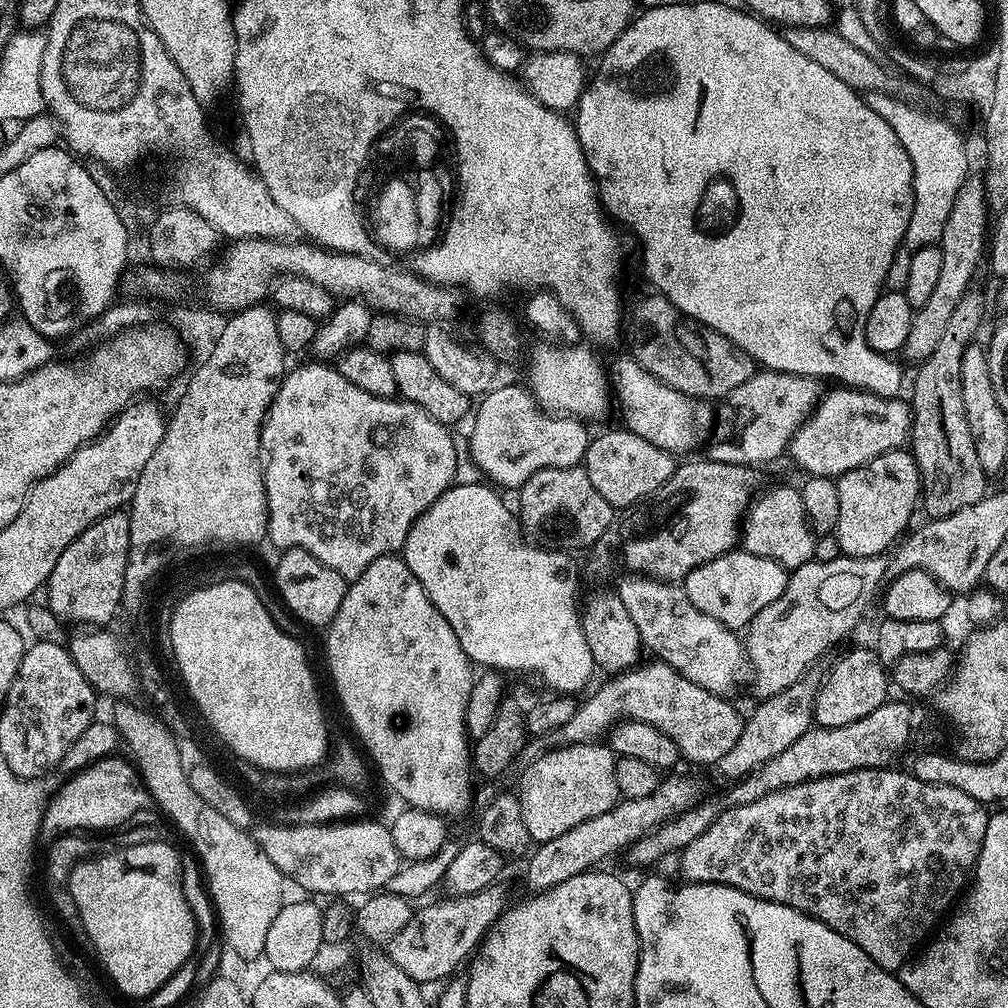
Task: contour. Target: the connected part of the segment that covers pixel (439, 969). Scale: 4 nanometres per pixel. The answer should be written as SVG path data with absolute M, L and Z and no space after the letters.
M497 882L486 886L486 890L478 890L478 894L449 895L444 898L448 900L428 904L425 908L417 907L410 922L406 922L402 930L398 930L393 940L387 941L388 957L398 962L398 966L402 966L402 970L406 970L410 978L421 982L447 981L455 973L452 971L460 963L463 965L479 949L488 929L499 920L501 913L509 905L508 892L502 885L503 883Z

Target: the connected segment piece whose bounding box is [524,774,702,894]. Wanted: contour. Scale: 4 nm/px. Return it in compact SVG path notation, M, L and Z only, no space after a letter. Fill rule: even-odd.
M668 774L661 779L654 794L646 794L646 798L634 798L633 800L621 799L620 803L614 805L610 810L606 810L606 814L598 814L598 818L590 818L586 822L582 822L578 826L574 826L574 830L566 830L566 834L558 834L558 838L550 838L537 843L527 857L527 859L529 858L528 869L524 872L524 880L528 883L529 888L527 891L532 894L545 892L566 882L566 878L574 878L583 872L593 871L597 866L603 865L600 864L603 860L610 859L615 852L623 853L635 840L641 840L657 826L670 820L677 813L684 812L685 809L692 807L701 799L702 791L700 792L698 781L691 780L688 776L672 775L676 774Z

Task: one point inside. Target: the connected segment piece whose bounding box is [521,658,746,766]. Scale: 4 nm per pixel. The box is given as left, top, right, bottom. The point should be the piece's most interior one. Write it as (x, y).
(704, 727)

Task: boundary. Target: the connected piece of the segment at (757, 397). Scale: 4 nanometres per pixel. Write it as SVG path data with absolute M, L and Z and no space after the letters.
M753 371L742 386L723 397L707 445L707 459L727 464L761 466L785 455L792 436L820 401L821 381L793 372Z

